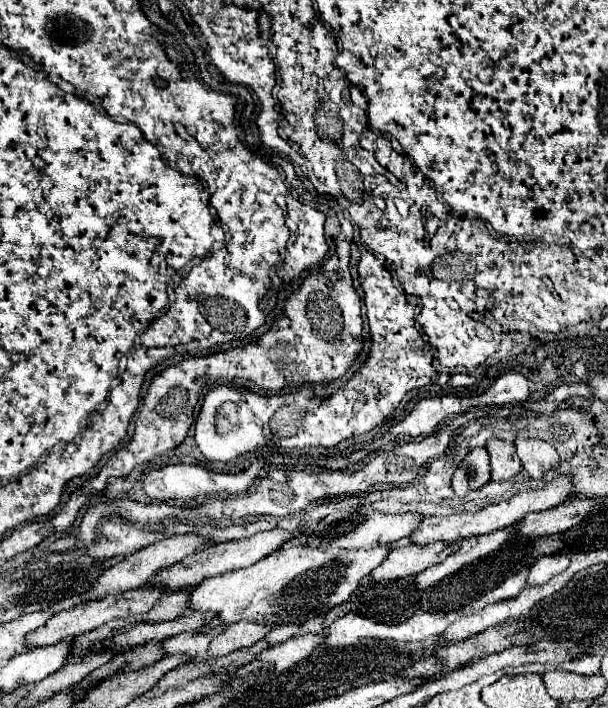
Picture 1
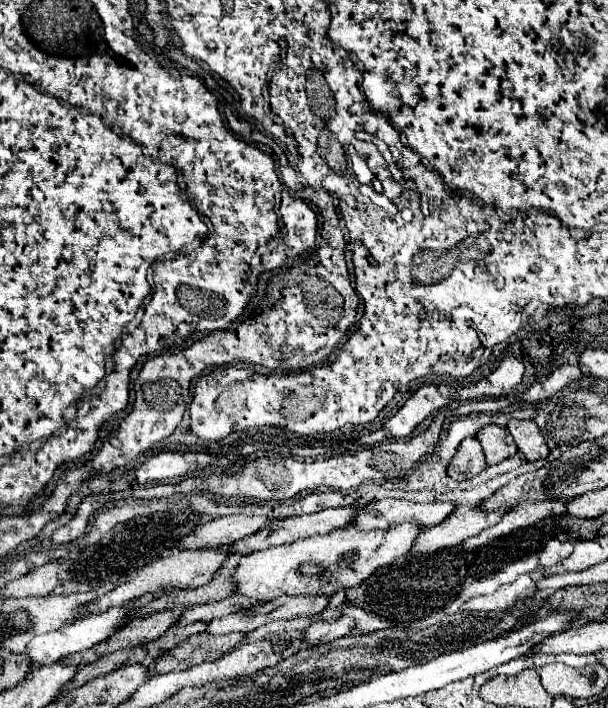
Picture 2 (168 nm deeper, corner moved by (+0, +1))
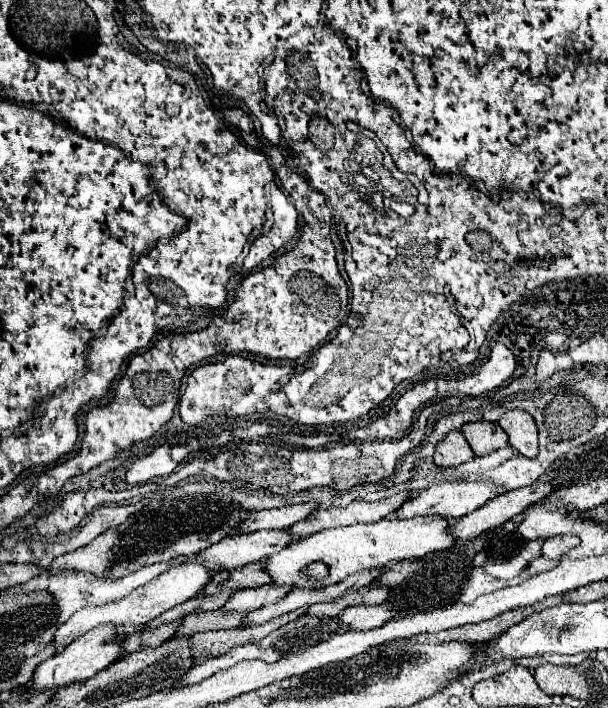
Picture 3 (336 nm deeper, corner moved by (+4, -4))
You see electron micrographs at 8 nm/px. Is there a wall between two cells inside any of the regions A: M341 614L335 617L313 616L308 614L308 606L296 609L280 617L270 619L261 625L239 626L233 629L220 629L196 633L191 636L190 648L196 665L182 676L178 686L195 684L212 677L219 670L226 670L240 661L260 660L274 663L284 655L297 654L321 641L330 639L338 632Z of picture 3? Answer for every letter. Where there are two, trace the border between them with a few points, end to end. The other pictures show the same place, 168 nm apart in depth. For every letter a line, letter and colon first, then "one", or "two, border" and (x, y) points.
A: two, border (307, 614), (284, 622), (256, 641), (233, 646), (222, 654), (209, 657), (196, 664)

